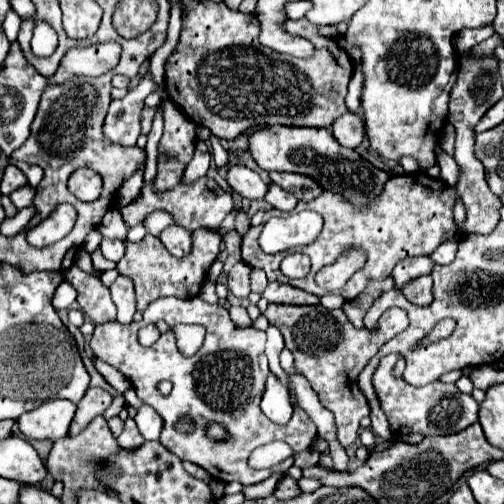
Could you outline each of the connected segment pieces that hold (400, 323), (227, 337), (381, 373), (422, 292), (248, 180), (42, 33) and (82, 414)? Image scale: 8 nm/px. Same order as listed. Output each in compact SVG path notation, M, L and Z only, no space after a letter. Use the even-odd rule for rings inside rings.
M268 304L264 316L282 332L286 348L294 354L296 372L308 378L310 386L320 396L320 402L330 412L334 412L340 444L350 446L358 438L360 420L370 414L368 400L364 400L364 394L356 384L358 374L366 362L382 348L384 340L394 338L408 328L408 314L402 308L390 308L380 316L378 328L374 330L356 328L342 310L326 310L322 306Z
M158 298L144 310L140 322L120 324L118 320L114 320L98 324L90 340L92 352L110 366L114 366L120 374L124 374L132 382L138 398L144 404L152 406L162 416L164 420L164 428L160 434L162 446L166 446L180 460L198 464L212 478L218 478L222 482L236 480L244 486L258 484L276 472L286 472L294 464L294 456L290 456L274 468L254 470L248 466L248 456L258 446L264 446L272 440L282 440L294 450L294 454L298 454L302 450L308 450L312 438L316 436L316 426L300 406L294 407L292 420L286 426L276 426L262 414L260 400L270 372L264 344L266 344L266 332L256 330L252 326L250 328L234 326L224 306L208 304L200 298L190 298L190 300ZM160 320L164 320L166 324L204 326L206 338L202 348L190 358L182 356L176 346L174 330L160 334L160 338L150 348L140 346L136 340L138 328ZM160 380L170 380L174 384L168 396L160 396L158 390L154 390L154 386ZM182 418L190 418L194 422L194 430L190 434L182 434L176 430L178 420ZM208 422L222 422L226 426L226 430L232 436L230 446L216 446L216 442L204 436L204 428L208 426Z
M400 354L384 356L374 374L374 388L378 392L382 410L388 416L390 428L396 436L410 434L410 432L418 432L422 436L456 434L468 428L470 424L478 422L478 402L470 394L460 392L454 384L434 382L434 384L428 384L426 388L416 388L406 384L404 380L392 378L392 368L400 357L402 357Z
M418 276L416 280L410 280L408 284L404 284L402 294L416 306L428 306L432 302L432 278Z
M230 164L226 182L232 188L232 192L248 198L248 200L260 200L264 198L268 184L258 176L258 172L250 170L244 164Z
M38 22L34 28L34 38L32 38L32 52L36 56L50 56L58 46L58 34L56 30L46 24L46 22Z
M90 388L84 398L78 402L78 410L76 410L76 416L72 420L72 426L70 426L70 436L76 436L80 434L94 416L102 414L108 404L112 402L112 396L110 392L102 390L102 388Z

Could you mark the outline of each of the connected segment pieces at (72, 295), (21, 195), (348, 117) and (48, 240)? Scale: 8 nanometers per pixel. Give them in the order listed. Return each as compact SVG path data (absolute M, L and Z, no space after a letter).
M62 282L54 294L54 308L60 310L60 308L70 308L70 304L76 300L76 290L68 284L68 282Z
M30 184L26 186L20 186L16 192L10 194L10 200L14 202L14 206L20 210L20 208L26 208L32 204L32 198L34 198L34 188Z
M348 112L332 124L330 132L336 138L336 142L344 148L356 148L364 140L364 134L366 134L362 116L348 114Z
M60 204L54 208L48 220L42 220L38 226L26 230L26 240L32 246L48 246L62 240L74 226L76 210L70 204Z

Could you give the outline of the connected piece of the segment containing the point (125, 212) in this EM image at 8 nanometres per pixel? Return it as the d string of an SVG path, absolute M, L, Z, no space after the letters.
M202 176L202 178L196 178L196 180L190 182L190 184L186 184L186 182L180 178L180 182L178 182L174 188L164 190L164 192L156 192L154 182L146 182L144 188L142 188L142 192L140 192L140 196L138 196L134 202L130 202L128 206L120 208L122 218L124 218L124 222L126 222L130 228L136 226L136 224L140 224L142 218L148 216L148 214L154 212L154 210L164 210L164 212L172 214L172 218L176 220L178 226L188 228L188 230L192 230L192 232L194 232L196 228L212 228L212 230L218 230L220 224L222 224L222 220L224 220L230 212L234 212L234 200L232 200L232 194L230 194L230 192L224 192L212 178Z

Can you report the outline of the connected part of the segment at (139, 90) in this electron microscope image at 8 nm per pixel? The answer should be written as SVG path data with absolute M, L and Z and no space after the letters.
M146 74L142 82L124 98L112 100L104 118L104 136L114 144L134 146L136 138L140 136L140 112L144 108L144 98L154 90L162 88L158 88L150 80L150 74Z

